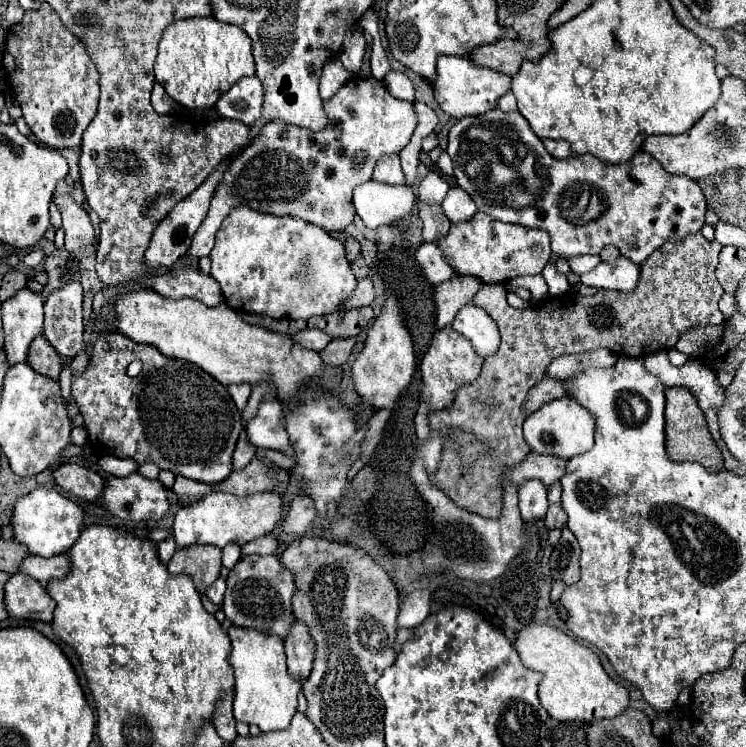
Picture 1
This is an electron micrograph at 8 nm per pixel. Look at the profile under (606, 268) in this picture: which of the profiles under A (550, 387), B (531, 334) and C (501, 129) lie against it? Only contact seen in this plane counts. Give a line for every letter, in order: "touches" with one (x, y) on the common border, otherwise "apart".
A: apart
B: touches (624, 291)
C: touches (632, 260)

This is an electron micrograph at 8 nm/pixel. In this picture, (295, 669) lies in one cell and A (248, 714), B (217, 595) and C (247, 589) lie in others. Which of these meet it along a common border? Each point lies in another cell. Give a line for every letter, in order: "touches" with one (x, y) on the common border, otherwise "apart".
A: touches (286, 664)
B: apart
C: touches (290, 629)

